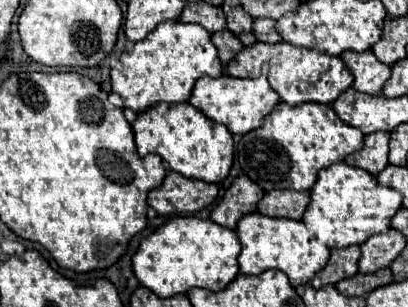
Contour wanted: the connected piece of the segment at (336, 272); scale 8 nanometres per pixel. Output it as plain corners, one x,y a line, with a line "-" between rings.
349,246
345,250
331,250
331,258
327,266
315,274
315,278
309,282
313,288
323,288
327,284
337,284
339,280
351,278
359,272
357,262
361,258
359,246

